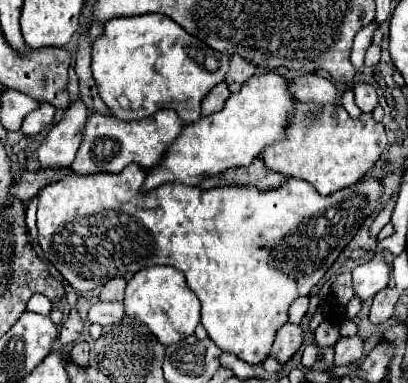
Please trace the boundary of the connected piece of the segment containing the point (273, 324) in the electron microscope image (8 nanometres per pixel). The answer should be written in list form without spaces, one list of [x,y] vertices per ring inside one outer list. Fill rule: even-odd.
[[[135,163],[127,165],[121,173],[91,173],[91,175],[79,175],[75,171],[69,171],[61,181],[47,185],[45,189],[39,191],[39,209],[37,209],[37,229],[39,229],[39,245],[43,249],[43,255],[55,265],[55,269],[65,277],[65,281],[77,291],[77,293],[87,293],[93,289],[103,287],[109,279],[113,277],[125,277],[127,273],[137,273],[143,267],[151,265],[173,265],[175,269],[183,271],[187,277],[187,283],[191,291],[199,297],[201,301],[201,325],[207,329],[207,335],[215,341],[217,347],[223,351],[235,353],[239,359],[247,361],[249,365],[261,363],[271,349],[275,331],[287,323],[287,309],[289,305],[303,295],[309,295],[309,291],[321,281],[325,271],[333,265],[333,261],[339,257],[339,253],[347,247],[347,243],[355,237],[359,227],[375,213],[379,213],[379,203],[383,197],[383,181],[371,177],[371,179],[361,179],[359,183],[345,187],[341,191],[335,191],[331,195],[319,195],[309,183],[301,179],[287,179],[287,183],[281,189],[241,189],[241,187],[215,187],[203,190],[199,186],[188,186],[182,183],[166,184],[143,191],[147,171]],[[129,211],[137,211],[137,219],[129,219]],[[287,247],[293,247],[293,253],[285,253]]]

